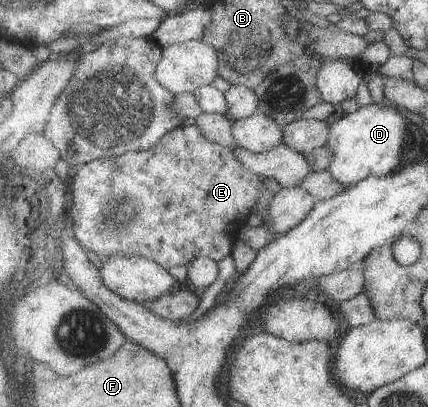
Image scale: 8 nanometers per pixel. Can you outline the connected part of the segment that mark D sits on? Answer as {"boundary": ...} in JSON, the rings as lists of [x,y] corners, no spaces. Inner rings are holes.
{"boundary":[[[367,104],[358,111],[345,114],[331,125],[327,145],[333,151],[328,170],[346,188],[354,187],[371,175],[389,176],[400,169],[402,149],[408,139],[410,121],[398,108]]]}

